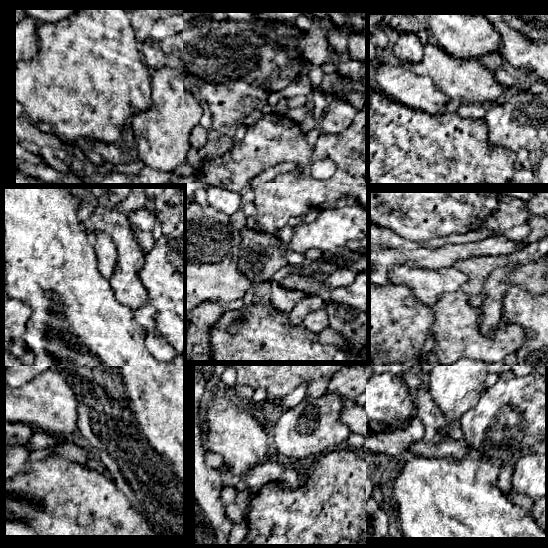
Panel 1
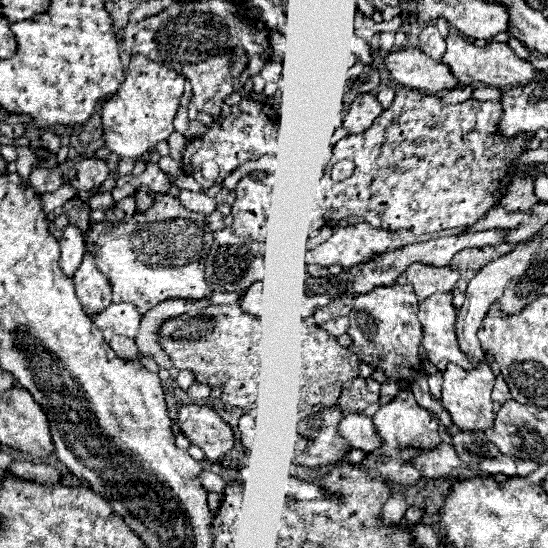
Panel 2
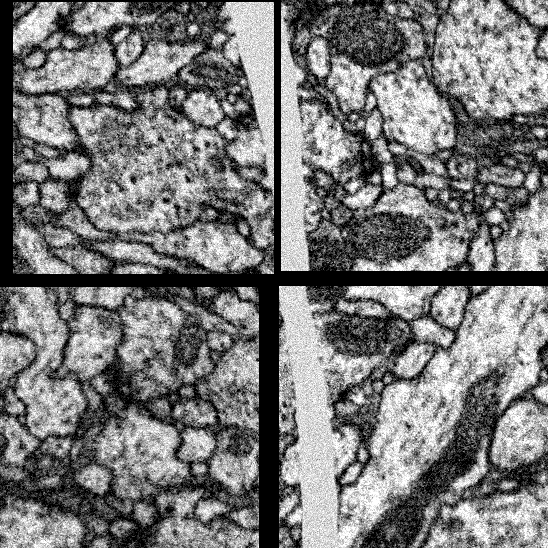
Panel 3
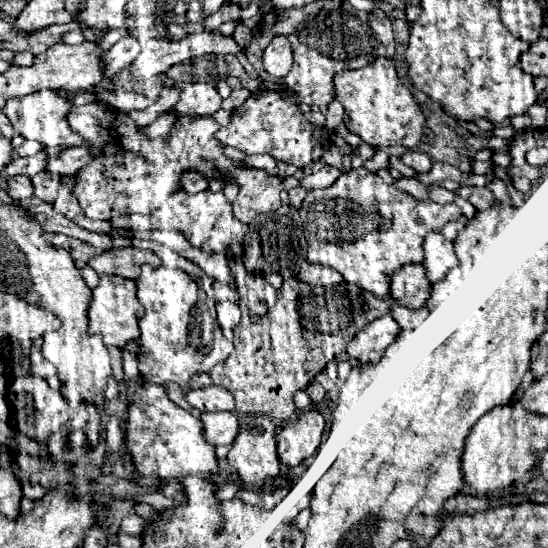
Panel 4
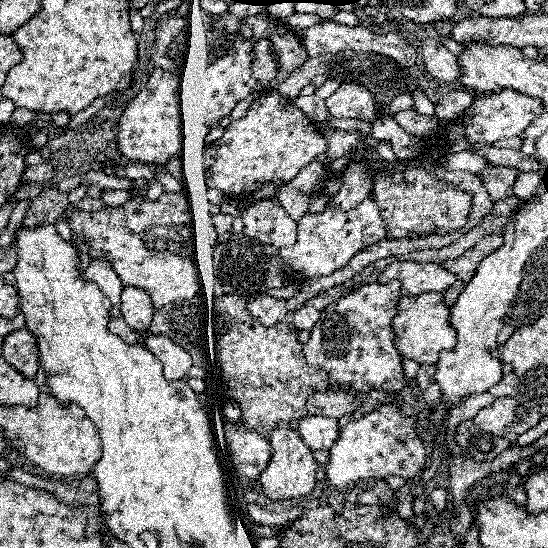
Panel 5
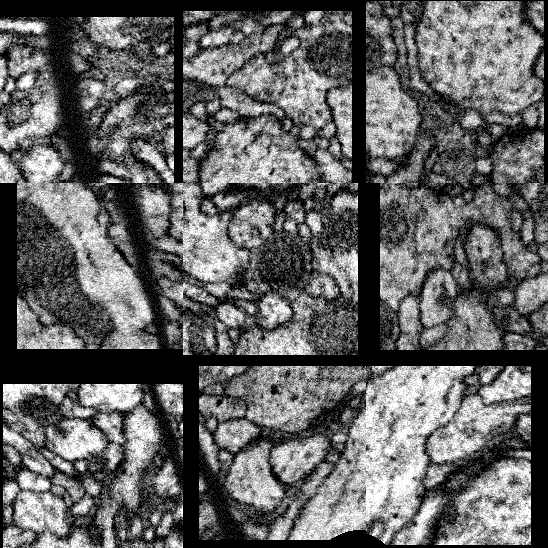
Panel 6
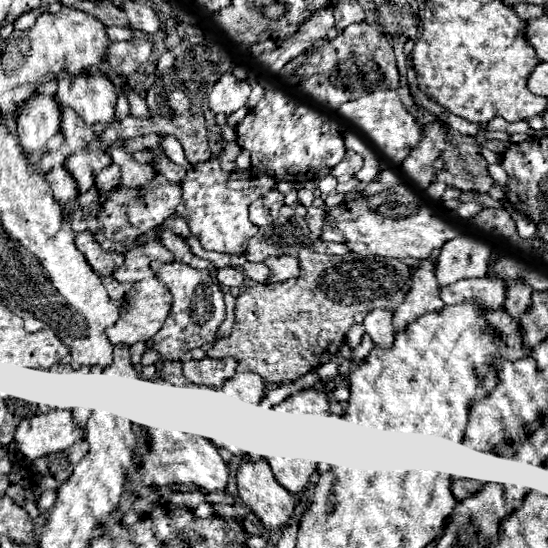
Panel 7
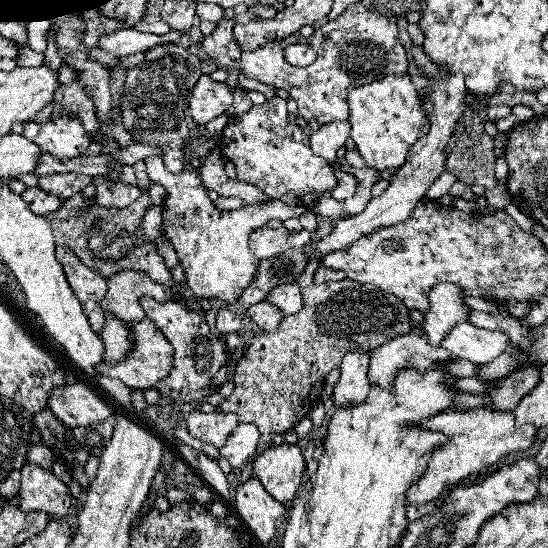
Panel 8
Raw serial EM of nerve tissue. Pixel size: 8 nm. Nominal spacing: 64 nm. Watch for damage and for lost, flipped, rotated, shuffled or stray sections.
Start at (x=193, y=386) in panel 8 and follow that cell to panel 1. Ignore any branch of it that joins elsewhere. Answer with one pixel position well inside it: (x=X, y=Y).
(x=381, y=329)

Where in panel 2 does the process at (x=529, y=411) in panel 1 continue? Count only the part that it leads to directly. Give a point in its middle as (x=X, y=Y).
(x=527, y=431)

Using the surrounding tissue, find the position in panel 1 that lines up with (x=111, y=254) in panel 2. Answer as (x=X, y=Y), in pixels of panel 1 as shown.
(x=146, y=264)

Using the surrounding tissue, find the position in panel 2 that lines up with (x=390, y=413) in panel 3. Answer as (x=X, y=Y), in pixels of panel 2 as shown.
(x=154, y=401)

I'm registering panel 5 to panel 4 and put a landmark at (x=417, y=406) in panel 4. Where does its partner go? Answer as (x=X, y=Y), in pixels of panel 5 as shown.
(x=140, y=400)

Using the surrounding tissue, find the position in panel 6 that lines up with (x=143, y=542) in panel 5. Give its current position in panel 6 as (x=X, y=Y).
(x=384, y=532)

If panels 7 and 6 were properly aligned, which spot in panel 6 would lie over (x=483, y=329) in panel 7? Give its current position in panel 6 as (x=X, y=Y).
(x=436, y=381)

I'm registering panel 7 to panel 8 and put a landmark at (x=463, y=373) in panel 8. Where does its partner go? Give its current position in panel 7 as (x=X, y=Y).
(x=475, y=322)

